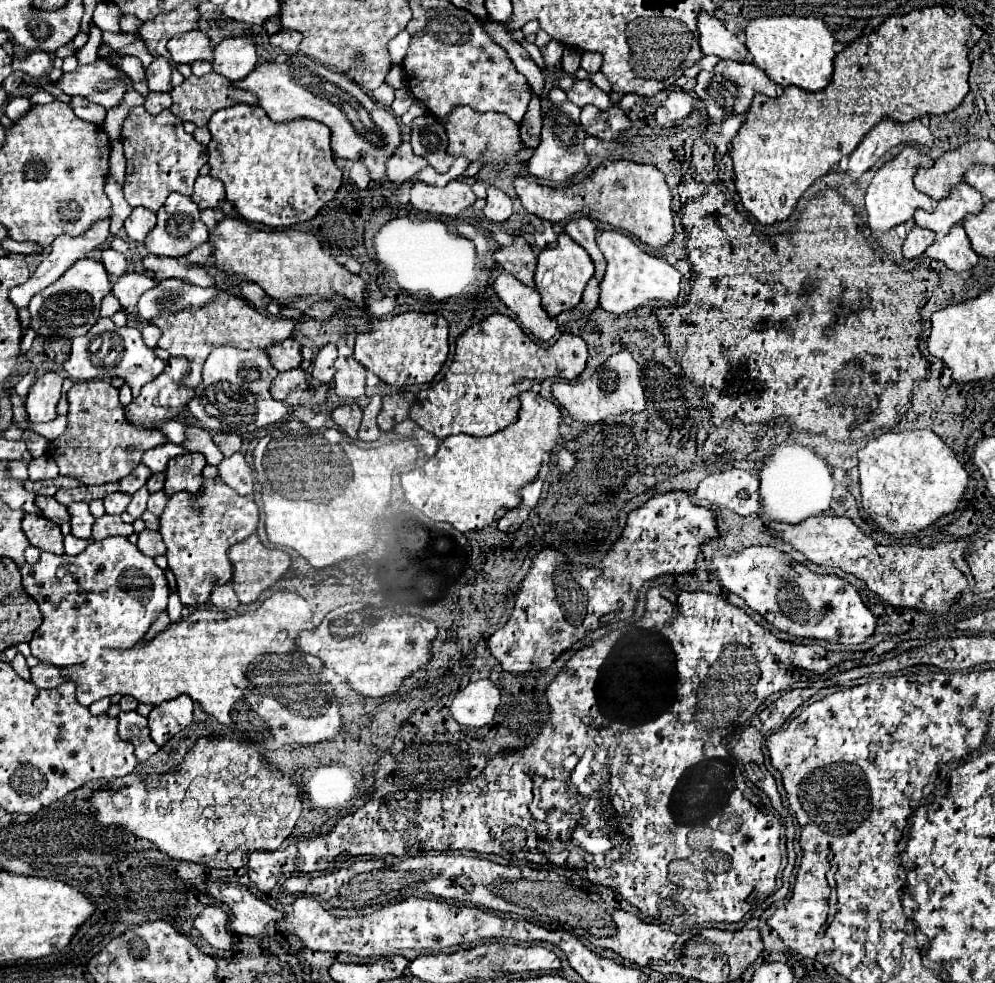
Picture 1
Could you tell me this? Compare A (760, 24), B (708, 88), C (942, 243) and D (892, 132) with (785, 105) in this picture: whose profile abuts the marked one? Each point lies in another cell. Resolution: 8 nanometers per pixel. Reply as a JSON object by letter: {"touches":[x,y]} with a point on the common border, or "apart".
{"A":{"touches":[818,90]},"B":{"touches":[762,93]},"C":"apart","D":{"touches":[877,123]}}

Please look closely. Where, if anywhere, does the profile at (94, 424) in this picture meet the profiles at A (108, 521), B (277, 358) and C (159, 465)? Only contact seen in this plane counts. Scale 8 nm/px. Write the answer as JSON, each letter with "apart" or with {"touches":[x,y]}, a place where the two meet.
{"A":"apart","B":"apart","C":{"touches":[151,447]}}

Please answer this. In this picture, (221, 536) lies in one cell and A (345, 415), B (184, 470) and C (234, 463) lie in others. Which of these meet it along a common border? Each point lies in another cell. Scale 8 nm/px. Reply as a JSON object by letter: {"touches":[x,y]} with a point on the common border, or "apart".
{"A":"apart","B":{"touches":[188,490]},"C":{"touches":[232,487]}}

